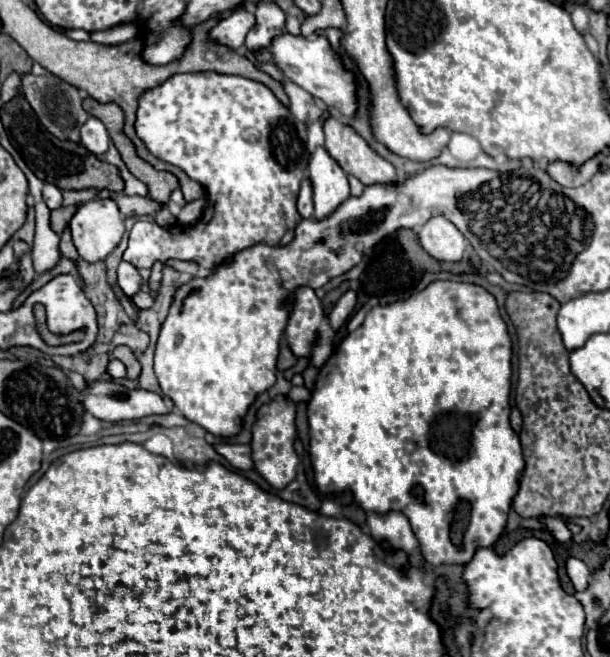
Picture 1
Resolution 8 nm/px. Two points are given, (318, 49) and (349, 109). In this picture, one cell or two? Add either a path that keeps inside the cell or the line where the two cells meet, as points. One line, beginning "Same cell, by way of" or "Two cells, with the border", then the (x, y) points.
Same cell, by way of (325, 80)

